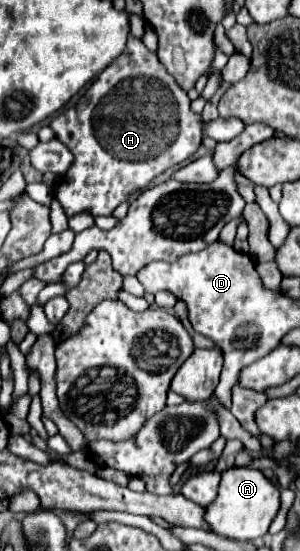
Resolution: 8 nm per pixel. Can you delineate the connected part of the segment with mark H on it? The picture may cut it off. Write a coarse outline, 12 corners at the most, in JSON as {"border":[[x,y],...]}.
{"border":[[135,37],[49,127],[67,215],[193,157],[203,117]]}

